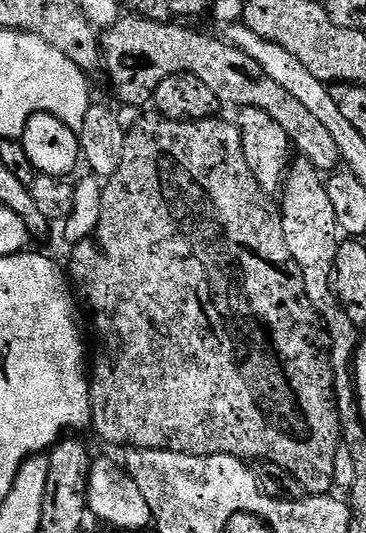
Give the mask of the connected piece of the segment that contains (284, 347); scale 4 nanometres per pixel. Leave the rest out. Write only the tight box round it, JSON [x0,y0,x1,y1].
[68,111,343,495]

